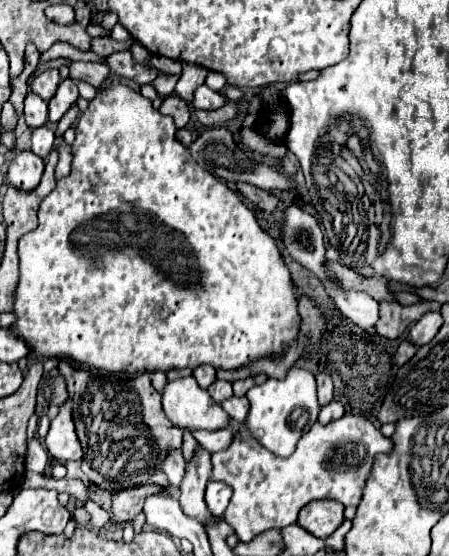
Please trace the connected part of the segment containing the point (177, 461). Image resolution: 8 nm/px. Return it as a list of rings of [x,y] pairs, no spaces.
[[[170,448],[168,456],[162,462],[162,472],[168,476],[172,488],[178,488],[178,484],[182,482],[182,472],[184,470],[186,470],[186,460],[184,460],[182,452],[176,450],[176,448]]]

